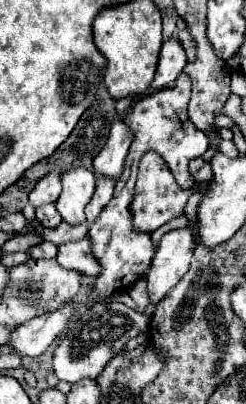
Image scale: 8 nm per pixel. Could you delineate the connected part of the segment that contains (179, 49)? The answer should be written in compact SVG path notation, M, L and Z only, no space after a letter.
M172 36L170 40L166 40L162 44L160 50L160 62L158 62L158 70L156 76L152 80L150 90L162 90L166 86L172 86L172 82L176 80L176 76L184 70L186 66L186 52L184 46L180 46L180 40L176 36Z

